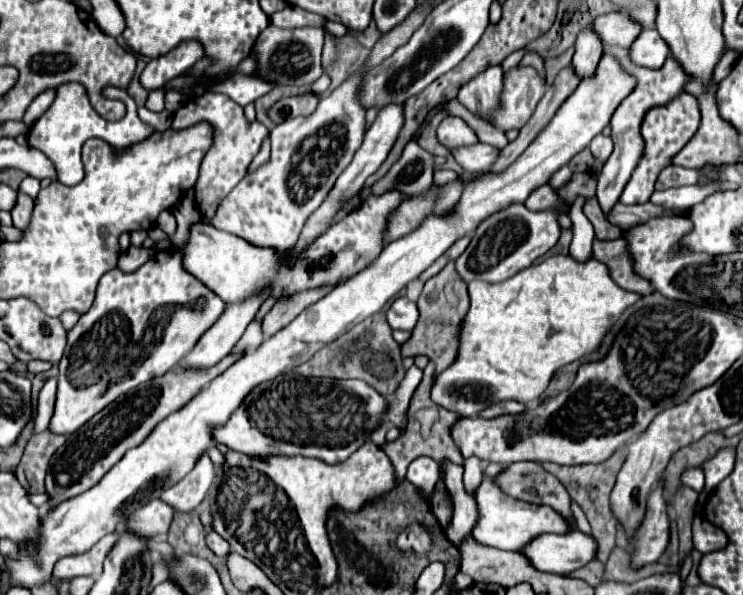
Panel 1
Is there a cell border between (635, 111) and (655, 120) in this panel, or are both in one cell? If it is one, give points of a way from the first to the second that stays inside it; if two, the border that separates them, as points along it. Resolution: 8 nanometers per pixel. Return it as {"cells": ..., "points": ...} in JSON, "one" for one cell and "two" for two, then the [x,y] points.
{"cells":"two","points":[[644,146],[645,139],[641,134],[641,126],[645,119],[645,114],[648,114],[649,110],[655,106],[665,105],[674,100]]}

